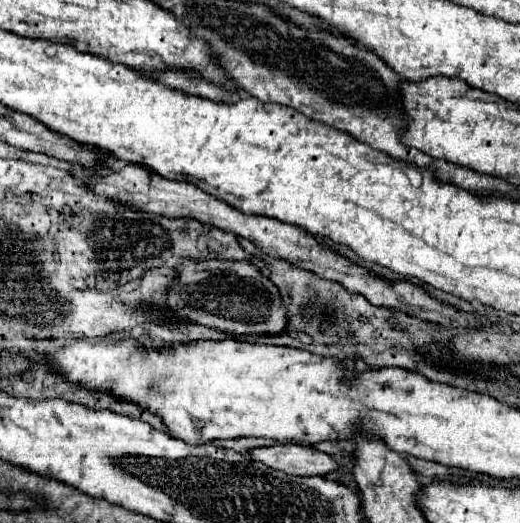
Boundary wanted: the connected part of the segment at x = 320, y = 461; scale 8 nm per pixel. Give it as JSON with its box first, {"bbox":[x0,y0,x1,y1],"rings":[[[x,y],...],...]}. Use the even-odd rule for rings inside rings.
{"bbox":[251,443,339,475],"rings":[[[275,443],[271,447],[257,447],[251,451],[255,461],[265,463],[271,469],[279,469],[289,475],[329,475],[339,469],[339,463],[313,447],[297,445],[297,443]]]}

